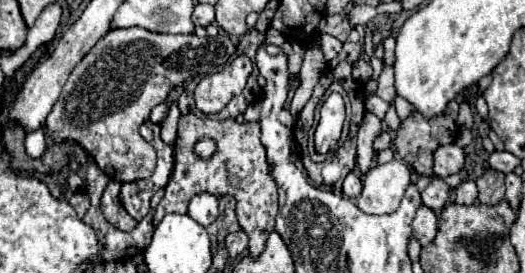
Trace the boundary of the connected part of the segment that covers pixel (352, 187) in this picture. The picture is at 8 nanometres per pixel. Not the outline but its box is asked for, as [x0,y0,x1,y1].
[343,172,363,198]

